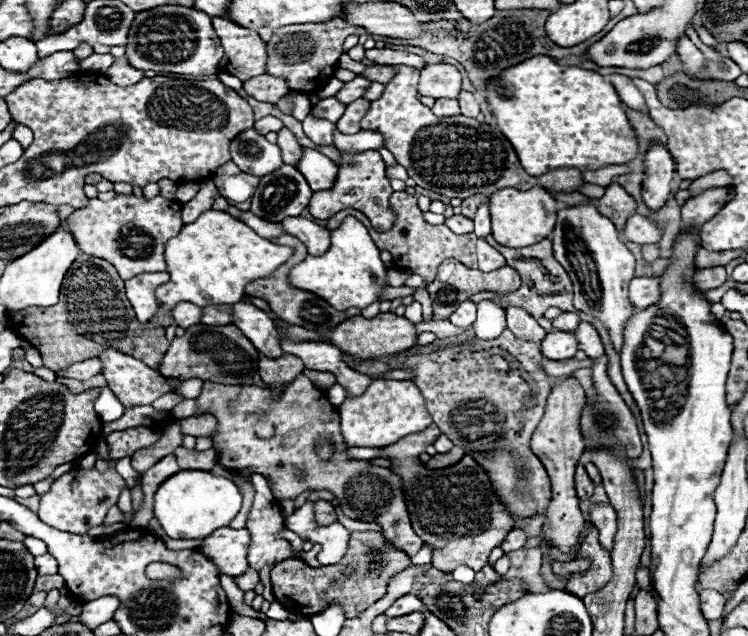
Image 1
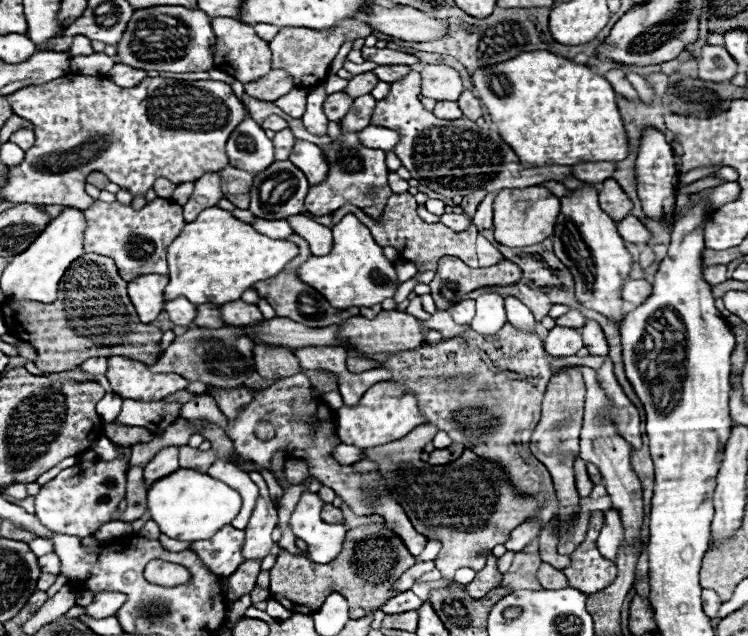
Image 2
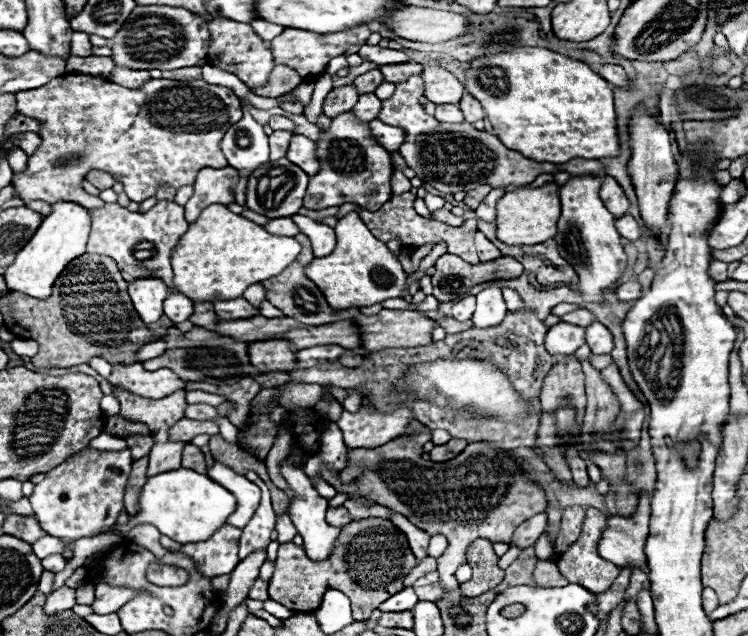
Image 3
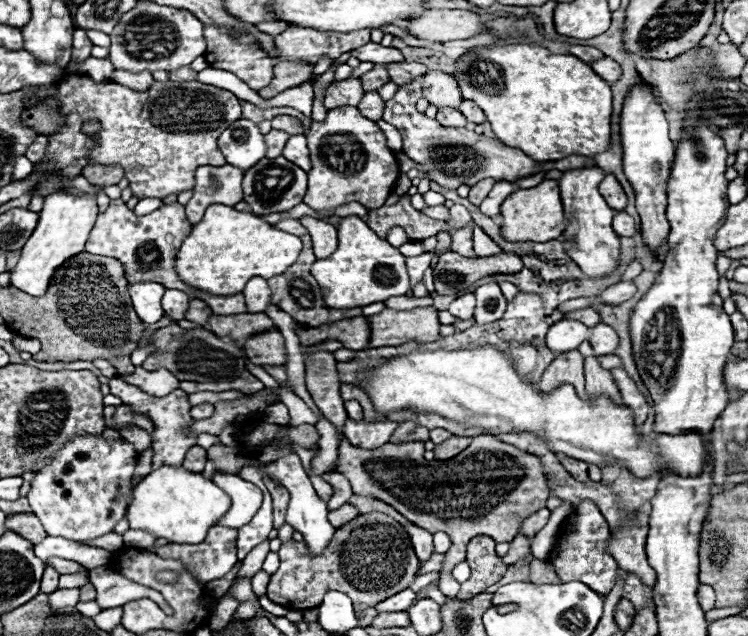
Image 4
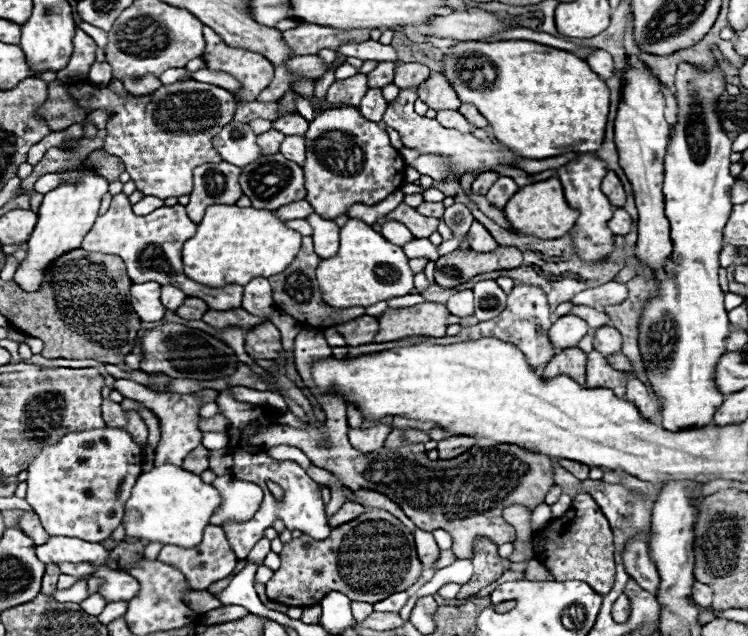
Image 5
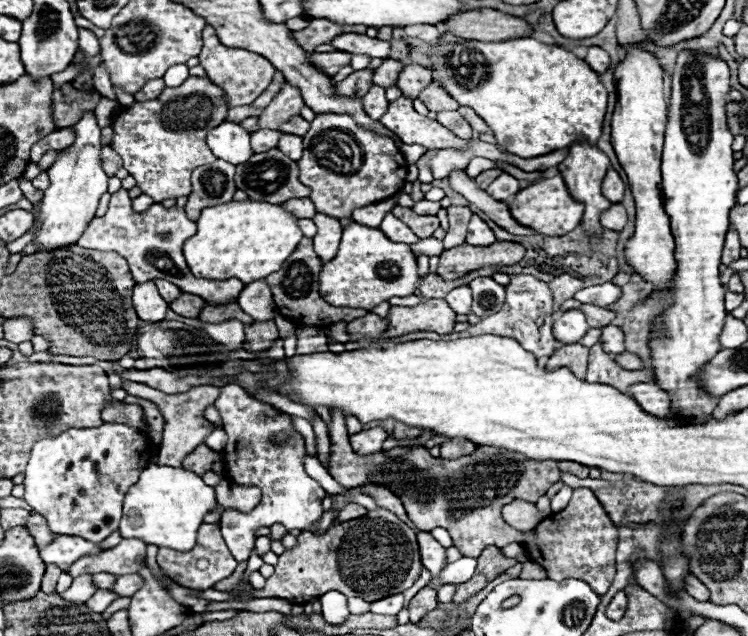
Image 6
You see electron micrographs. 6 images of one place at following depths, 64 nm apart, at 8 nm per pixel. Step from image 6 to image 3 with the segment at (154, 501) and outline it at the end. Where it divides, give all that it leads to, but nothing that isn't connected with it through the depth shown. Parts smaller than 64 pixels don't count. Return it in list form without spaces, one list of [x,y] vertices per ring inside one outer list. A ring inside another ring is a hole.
[[[188,468],[166,470],[146,480],[138,498],[138,512],[124,526],[124,532],[127,533],[141,524],[152,524],[160,530],[160,534],[180,544],[202,542],[208,540],[220,526],[224,526],[226,518],[234,510],[236,510],[234,496],[226,488],[210,480],[206,474],[198,474]]]

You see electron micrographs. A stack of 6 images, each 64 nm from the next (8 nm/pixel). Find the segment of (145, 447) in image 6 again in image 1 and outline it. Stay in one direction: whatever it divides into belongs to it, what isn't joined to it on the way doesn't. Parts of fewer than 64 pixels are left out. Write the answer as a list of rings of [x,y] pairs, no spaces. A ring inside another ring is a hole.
[[[74,468],[70,472],[64,472],[56,482],[52,482],[50,490],[40,496],[40,508],[38,516],[44,520],[44,524],[72,532],[72,534],[88,534],[90,528],[102,526],[106,512],[116,506],[120,492],[126,488],[124,478],[116,472],[116,468],[108,468],[100,472],[98,468],[92,470],[80,470]]]

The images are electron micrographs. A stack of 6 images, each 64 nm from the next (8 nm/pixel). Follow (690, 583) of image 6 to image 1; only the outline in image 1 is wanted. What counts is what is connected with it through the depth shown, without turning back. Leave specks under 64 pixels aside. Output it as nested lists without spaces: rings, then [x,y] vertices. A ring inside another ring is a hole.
[[[702,590],[700,592],[700,600],[702,600],[702,614],[706,616],[706,620],[722,618],[722,610],[724,610],[726,598],[720,592],[716,592],[716,590]]]

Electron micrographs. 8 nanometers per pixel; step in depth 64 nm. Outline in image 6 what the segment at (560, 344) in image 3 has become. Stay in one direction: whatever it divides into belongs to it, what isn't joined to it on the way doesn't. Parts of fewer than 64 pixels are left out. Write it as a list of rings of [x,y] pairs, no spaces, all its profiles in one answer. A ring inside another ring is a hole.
[[[566,310],[554,320],[554,336],[562,344],[580,342],[580,338],[588,332],[588,322],[584,318],[584,312],[580,310]]]

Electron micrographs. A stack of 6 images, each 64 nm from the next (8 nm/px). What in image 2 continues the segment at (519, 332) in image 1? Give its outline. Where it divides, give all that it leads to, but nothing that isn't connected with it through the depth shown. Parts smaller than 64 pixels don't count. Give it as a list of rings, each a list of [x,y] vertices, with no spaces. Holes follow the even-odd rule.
[[[506,296],[506,312],[508,312],[508,320],[514,322],[516,328],[524,328],[524,330],[534,330],[538,332],[540,330],[540,324],[534,320],[532,312],[514,296]]]

